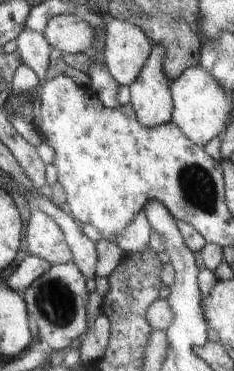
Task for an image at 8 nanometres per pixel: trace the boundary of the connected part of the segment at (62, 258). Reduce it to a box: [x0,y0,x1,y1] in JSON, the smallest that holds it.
[26,208,73,266]

